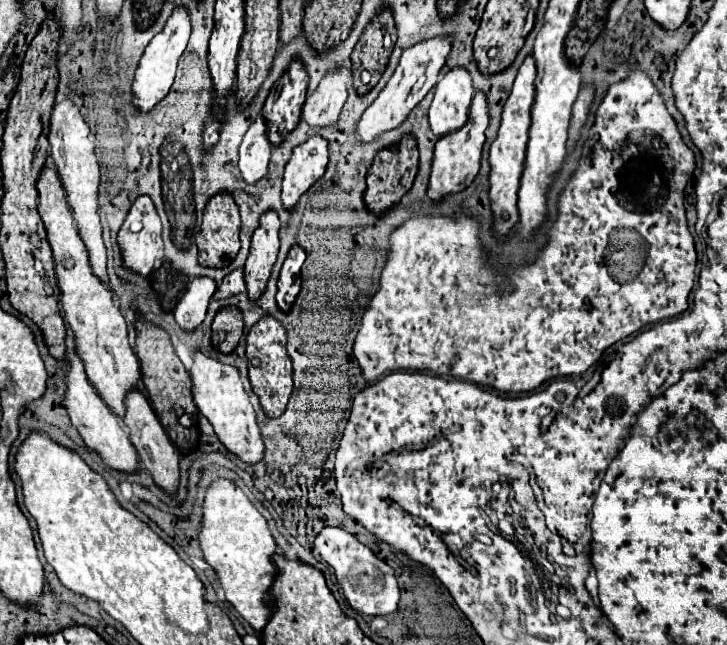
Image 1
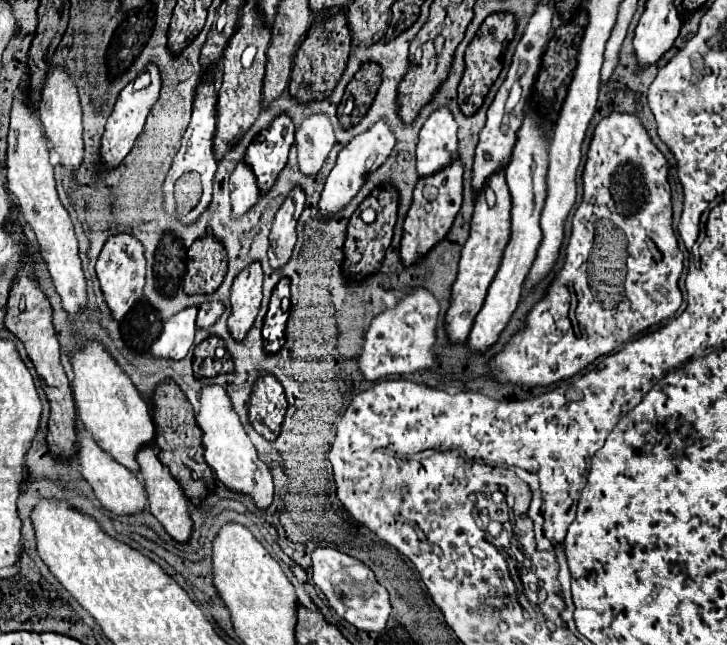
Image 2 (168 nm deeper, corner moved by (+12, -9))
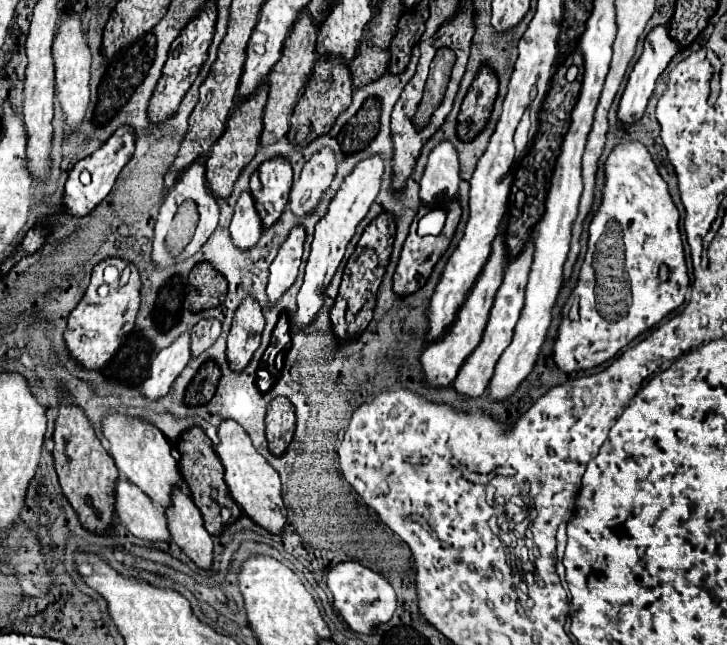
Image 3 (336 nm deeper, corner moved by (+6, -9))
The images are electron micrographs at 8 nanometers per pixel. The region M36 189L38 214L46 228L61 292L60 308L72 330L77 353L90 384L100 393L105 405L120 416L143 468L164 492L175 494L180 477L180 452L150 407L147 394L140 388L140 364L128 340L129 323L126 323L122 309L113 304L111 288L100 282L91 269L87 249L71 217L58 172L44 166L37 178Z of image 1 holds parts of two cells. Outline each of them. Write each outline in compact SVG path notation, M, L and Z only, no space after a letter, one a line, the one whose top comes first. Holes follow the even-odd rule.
M44 166L37 178L36 189L38 214L44 222L55 263L63 318L72 330L77 353L90 384L100 393L105 405L122 418L125 395L133 388L140 388L138 381L141 379L138 356L128 340L129 323L126 323L122 309L113 304L111 288L100 282L91 269L87 249L71 217L58 172Z
M133 388L128 391L124 399L125 412L121 418L123 427L125 427L130 437L130 442L136 448L139 455L139 462L147 470L147 473L154 478L154 482L168 494L175 494L179 485L179 450L175 448L171 437L160 423L158 417L150 407L147 394L141 388Z

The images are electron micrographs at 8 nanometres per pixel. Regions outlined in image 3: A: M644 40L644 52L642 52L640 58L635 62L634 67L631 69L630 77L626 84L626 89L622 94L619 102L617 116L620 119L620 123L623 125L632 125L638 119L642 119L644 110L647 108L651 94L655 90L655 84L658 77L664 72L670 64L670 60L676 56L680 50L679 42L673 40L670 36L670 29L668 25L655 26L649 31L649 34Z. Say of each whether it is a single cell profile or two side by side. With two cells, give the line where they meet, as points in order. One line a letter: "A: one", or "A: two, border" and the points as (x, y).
A: one

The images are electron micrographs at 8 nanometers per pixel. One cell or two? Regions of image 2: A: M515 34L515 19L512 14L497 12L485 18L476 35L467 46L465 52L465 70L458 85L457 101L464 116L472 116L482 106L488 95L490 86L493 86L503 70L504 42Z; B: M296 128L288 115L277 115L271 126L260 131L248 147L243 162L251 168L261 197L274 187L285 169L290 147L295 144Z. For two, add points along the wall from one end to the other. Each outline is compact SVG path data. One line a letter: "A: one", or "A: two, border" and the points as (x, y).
A: one
B: one

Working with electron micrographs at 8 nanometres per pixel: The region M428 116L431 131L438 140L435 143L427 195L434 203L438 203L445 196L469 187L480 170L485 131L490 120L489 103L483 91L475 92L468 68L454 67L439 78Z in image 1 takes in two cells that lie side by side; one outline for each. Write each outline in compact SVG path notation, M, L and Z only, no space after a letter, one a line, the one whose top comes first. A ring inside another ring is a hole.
M464 66L454 67L439 78L428 112L429 125L436 138L466 124L474 94L471 74Z
M477 91L472 98L468 120L463 127L437 138L433 154L428 185L428 198L434 203L443 200L445 196L459 193L469 187L480 170L481 153L485 145L485 131L489 127L490 113L487 96L483 91Z

